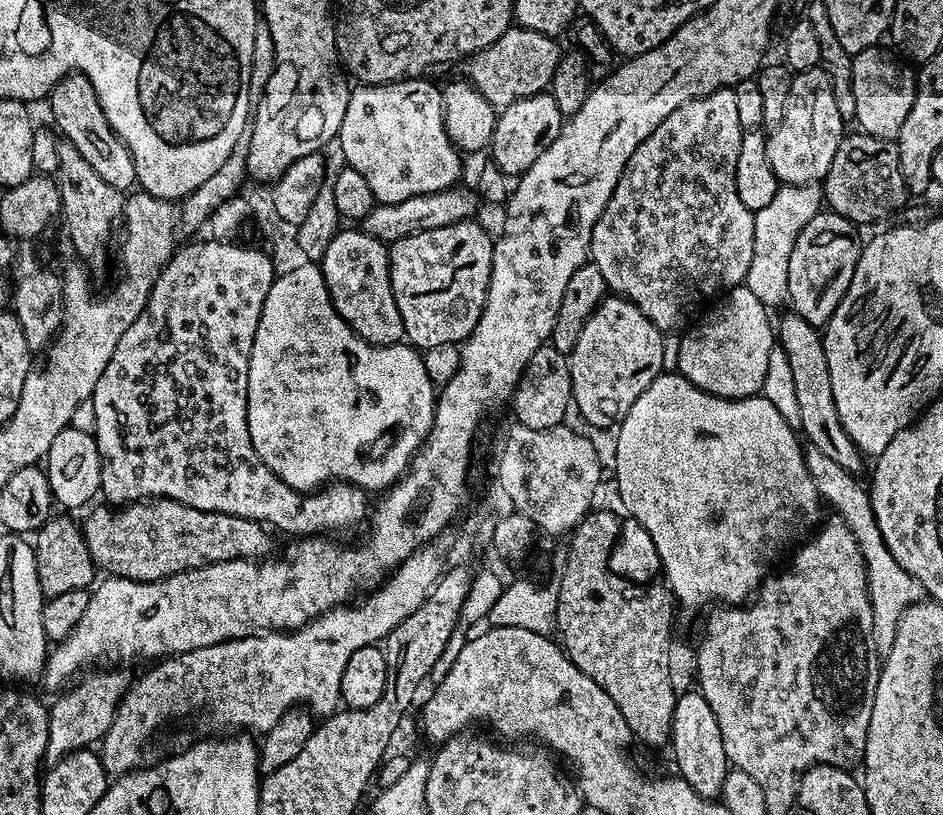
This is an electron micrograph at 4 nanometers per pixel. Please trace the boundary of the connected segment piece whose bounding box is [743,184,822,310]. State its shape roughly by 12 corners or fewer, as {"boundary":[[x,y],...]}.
{"boundary":[[786,184],[754,213],[743,287],[775,310],[790,250],[822,210],[820,184]]}

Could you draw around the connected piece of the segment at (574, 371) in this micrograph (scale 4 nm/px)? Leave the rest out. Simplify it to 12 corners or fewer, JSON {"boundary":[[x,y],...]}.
{"boundary":[[609,294],[570,354],[572,403],[615,429],[664,372],[661,332]]}

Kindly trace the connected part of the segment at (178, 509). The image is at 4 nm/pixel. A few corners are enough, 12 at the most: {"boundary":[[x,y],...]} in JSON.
{"boundary":[[163,498],[82,520],[97,569],[150,582],[271,553],[258,520]]}

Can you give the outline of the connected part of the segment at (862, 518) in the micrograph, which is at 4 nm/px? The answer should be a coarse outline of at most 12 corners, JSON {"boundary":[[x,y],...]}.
{"boundary":[[804,448],[814,486],[864,559],[876,651],[922,589],[886,550],[869,489]]}

